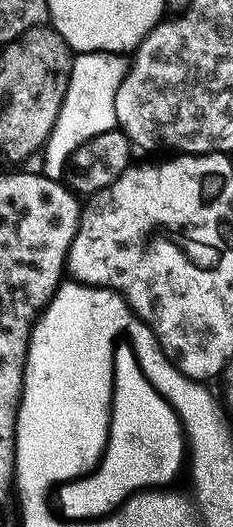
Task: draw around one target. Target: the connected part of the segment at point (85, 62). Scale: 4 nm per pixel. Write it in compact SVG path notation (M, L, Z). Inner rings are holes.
M85 52L76 55L71 61L71 81L67 87L67 93L63 99L63 105L59 111L57 122L53 126L51 135L45 141L43 152L42 175L51 180L59 180L64 175L65 167L71 159L75 149L92 140L105 129L106 113L95 110L95 106L108 99L111 89L114 57L106 52Z

